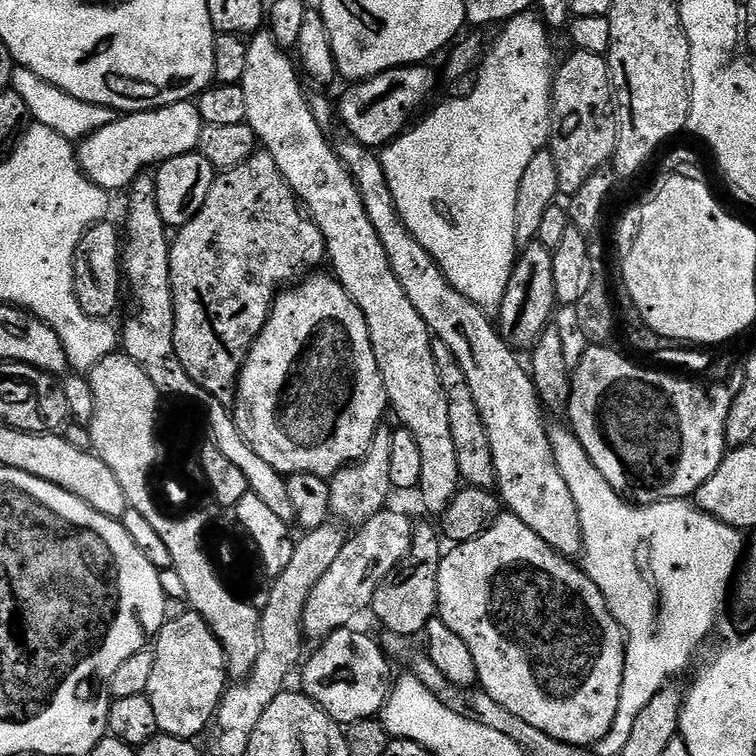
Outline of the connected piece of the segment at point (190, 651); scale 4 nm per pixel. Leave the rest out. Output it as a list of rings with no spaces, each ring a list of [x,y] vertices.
[[[185,610],[181,616],[176,616],[173,620],[171,617],[154,637],[154,671],[146,694],[150,698],[150,707],[154,710],[154,715],[158,717],[161,732],[174,734],[174,738],[196,740],[199,732],[213,723],[229,680],[224,648],[210,630],[208,623],[196,612]]]

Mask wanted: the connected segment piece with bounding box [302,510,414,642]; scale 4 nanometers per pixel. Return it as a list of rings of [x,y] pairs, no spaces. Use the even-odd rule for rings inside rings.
[[[385,510],[374,514],[365,524],[359,525],[356,532],[347,537],[342,546],[342,554],[318,578],[318,586],[310,594],[304,611],[302,631],[309,641],[319,642],[339,628],[349,627],[359,612],[367,613],[372,599],[383,580],[406,558],[412,545],[414,520],[404,512]]]

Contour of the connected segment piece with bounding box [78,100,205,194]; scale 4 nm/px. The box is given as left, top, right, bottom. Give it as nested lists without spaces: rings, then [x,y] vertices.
[[[187,100],[149,112],[121,115],[110,122],[110,126],[102,126],[102,130],[79,141],[80,170],[88,175],[93,184],[105,188],[110,194],[116,194],[119,188],[120,191],[128,189],[145,170],[162,165],[170,158],[197,151],[204,126],[195,103]]]

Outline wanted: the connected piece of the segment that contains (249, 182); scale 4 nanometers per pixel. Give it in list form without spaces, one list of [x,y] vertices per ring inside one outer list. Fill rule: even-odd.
[[[257,150],[252,153],[246,162],[238,166],[221,171],[216,181],[210,186],[210,194],[206,194],[206,203],[190,222],[186,222],[171,237],[170,240],[170,286],[172,287],[172,301],[174,302],[174,350],[178,354],[178,362],[190,374],[190,378],[202,390],[209,392],[218,402],[229,406],[236,403],[236,387],[240,385],[240,371],[248,357],[248,351],[252,344],[262,334],[262,330],[268,321],[268,315],[272,312],[272,302],[278,295],[278,290],[293,282],[299,281],[305,274],[312,274],[317,271],[320,263],[325,263],[326,245],[322,230],[318,230],[316,223],[306,215],[305,209],[299,200],[296,199],[294,190],[290,190],[290,182],[282,178],[282,170],[278,170],[278,162],[267,150]]]

